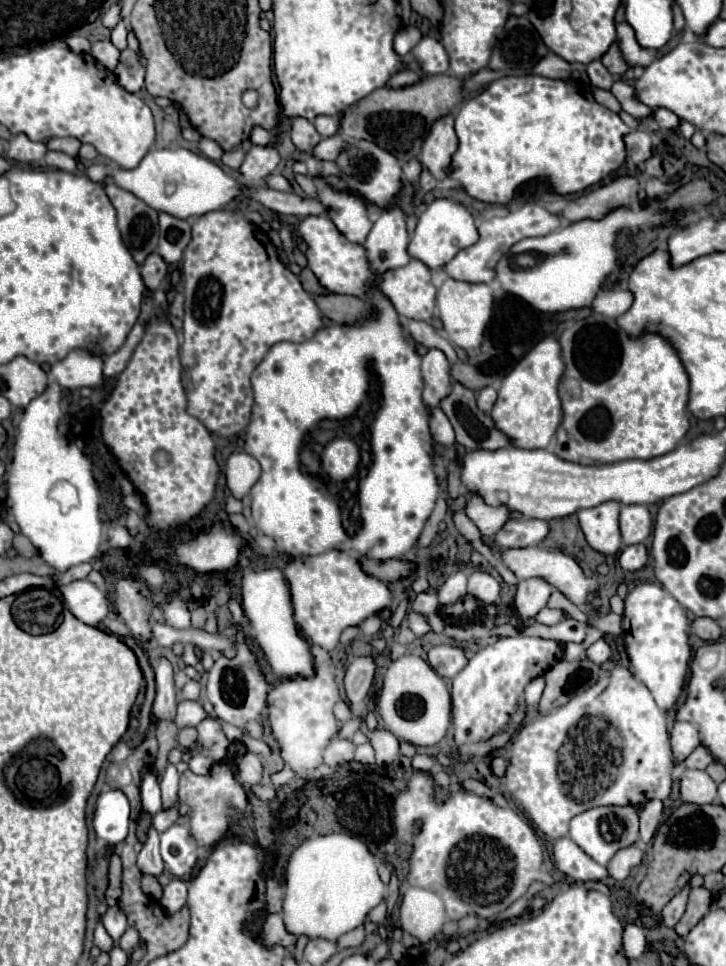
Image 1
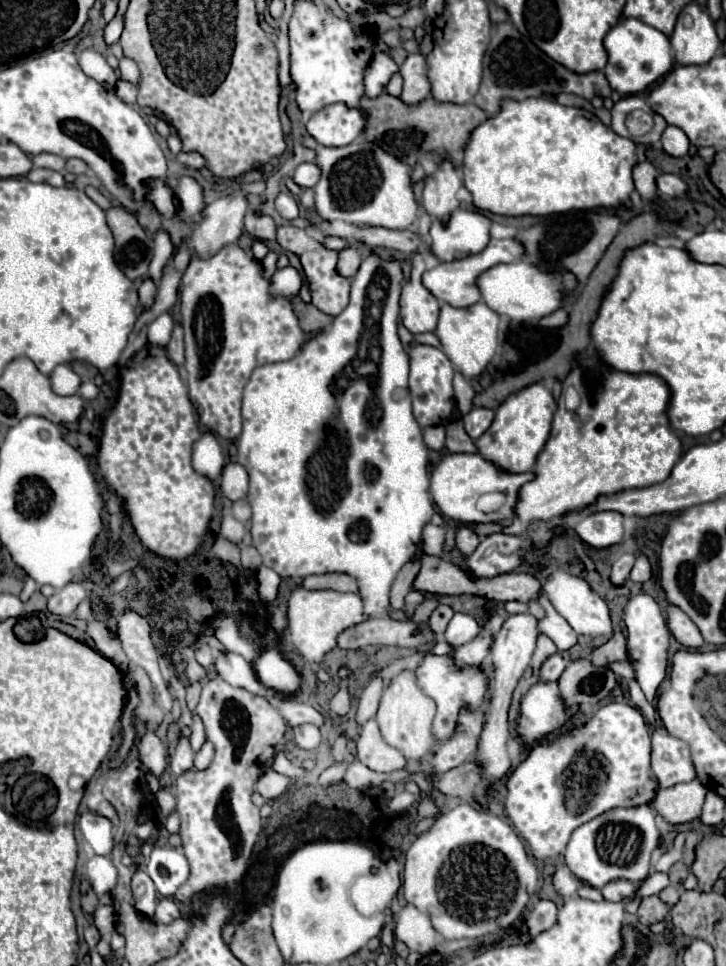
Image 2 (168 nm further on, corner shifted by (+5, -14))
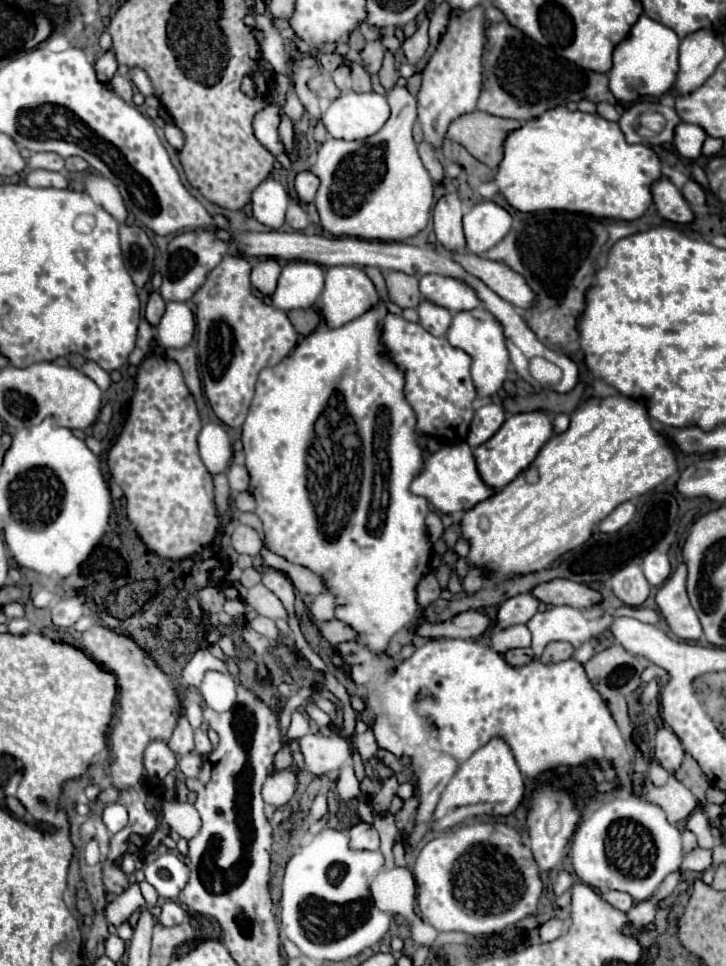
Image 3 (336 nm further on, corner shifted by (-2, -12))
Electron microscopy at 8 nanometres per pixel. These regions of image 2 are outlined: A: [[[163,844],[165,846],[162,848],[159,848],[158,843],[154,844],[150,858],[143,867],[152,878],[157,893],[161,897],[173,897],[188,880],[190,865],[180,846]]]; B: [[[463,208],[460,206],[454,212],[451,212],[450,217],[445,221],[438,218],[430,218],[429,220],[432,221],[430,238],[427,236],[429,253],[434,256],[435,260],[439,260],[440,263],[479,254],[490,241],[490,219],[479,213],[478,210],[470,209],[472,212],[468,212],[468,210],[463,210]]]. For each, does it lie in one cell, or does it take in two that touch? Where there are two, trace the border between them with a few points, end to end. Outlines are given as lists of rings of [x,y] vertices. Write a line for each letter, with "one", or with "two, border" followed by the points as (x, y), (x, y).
A: one
B: one

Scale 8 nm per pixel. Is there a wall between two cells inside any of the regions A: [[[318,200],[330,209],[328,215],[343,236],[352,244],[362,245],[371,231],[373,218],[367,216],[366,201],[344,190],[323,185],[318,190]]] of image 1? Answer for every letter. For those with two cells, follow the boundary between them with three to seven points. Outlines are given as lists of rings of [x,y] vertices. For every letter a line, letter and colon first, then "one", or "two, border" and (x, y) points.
A: one

